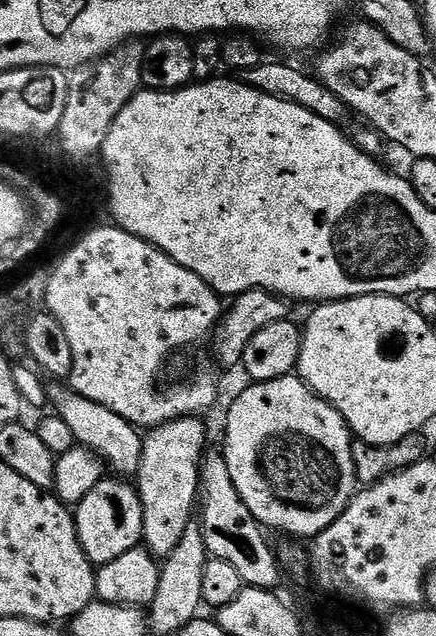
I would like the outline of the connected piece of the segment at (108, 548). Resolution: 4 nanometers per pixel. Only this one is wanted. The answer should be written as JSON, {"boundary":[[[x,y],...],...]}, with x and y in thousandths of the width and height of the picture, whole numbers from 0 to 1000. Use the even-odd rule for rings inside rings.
{"boundary":[[[282,752],[232,753],[183,791],[172,792],[170,814],[179,851],[213,888],[250,885],[280,876],[280,869],[298,869],[298,863],[323,858],[330,844],[326,788],[310,764]]]}

